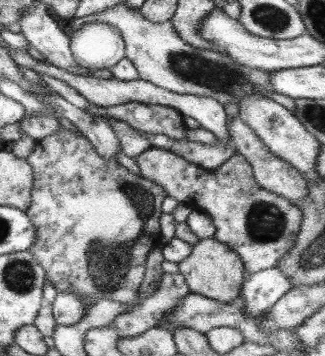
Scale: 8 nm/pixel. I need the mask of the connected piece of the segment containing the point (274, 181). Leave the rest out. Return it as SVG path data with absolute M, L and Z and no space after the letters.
M235 117L231 121L227 120L227 123L228 136L230 136L232 144L234 144L236 153L240 154L251 165L255 181L259 186L286 198L292 205L308 197L308 180L304 178L304 175L298 169L294 168L290 163L286 163L284 159L276 157L268 149L268 145L240 117Z

